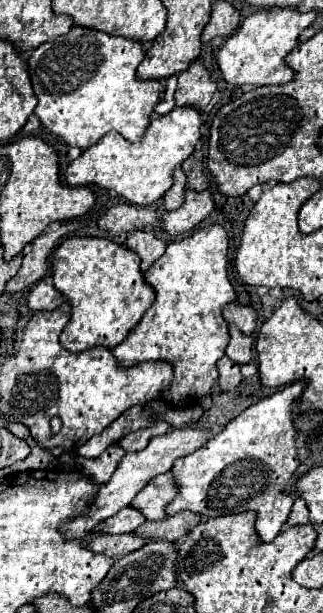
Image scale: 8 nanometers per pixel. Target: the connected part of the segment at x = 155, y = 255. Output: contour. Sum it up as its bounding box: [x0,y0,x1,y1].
[126,230,166,270]

